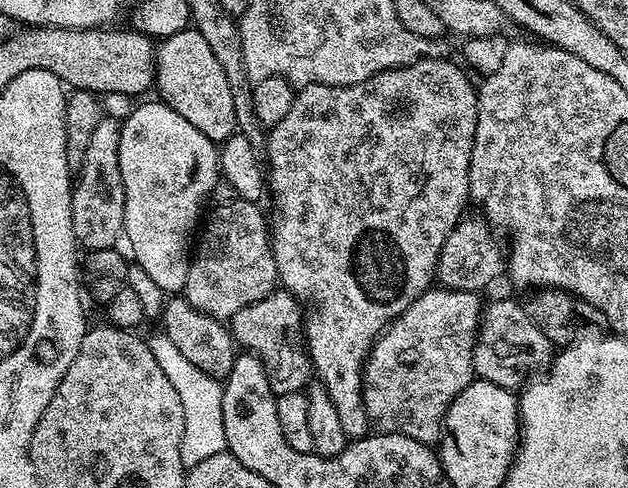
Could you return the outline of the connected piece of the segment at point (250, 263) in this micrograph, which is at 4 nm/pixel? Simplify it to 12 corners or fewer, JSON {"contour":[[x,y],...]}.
{"contour":[[261,204],[206,215],[183,295],[229,321],[278,287]]}

